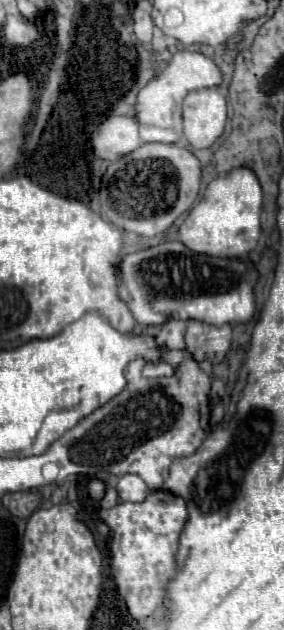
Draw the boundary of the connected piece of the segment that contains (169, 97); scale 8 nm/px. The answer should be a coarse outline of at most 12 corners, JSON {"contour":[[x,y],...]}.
{"contour":[[180,50],[138,92],[142,142],[182,140],[186,94],[218,88],[218,64]]}

